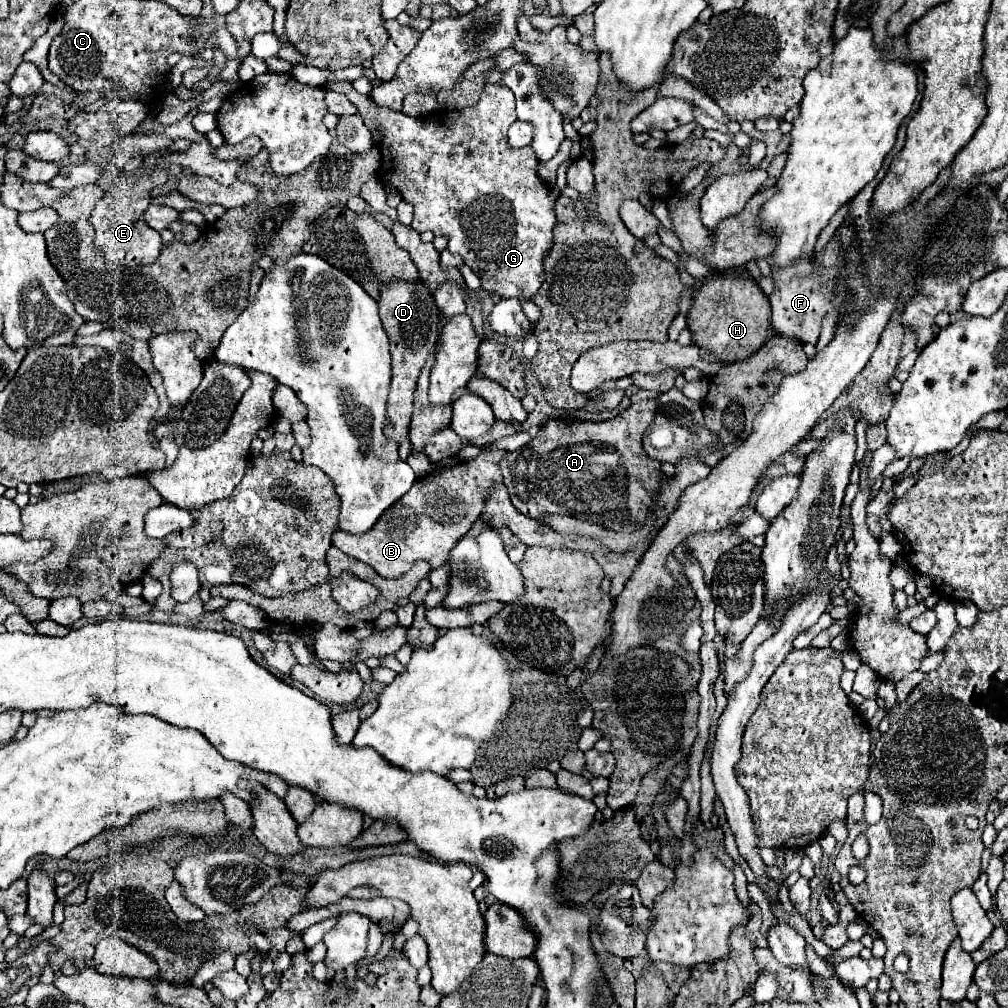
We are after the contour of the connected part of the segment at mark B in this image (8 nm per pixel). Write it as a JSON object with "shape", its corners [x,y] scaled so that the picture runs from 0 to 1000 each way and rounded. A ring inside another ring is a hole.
{"shape":[[[484,445],[466,457],[454,459],[446,467],[427,469],[413,475],[407,487],[385,503],[385,507],[381,507],[369,527],[361,531],[333,527],[329,531],[329,541],[333,541],[339,549],[367,561],[373,568],[385,574],[399,572],[415,555],[425,557],[429,564],[437,564],[444,557],[448,543],[476,513],[486,487],[498,481],[496,457],[500,451],[502,447]]]}

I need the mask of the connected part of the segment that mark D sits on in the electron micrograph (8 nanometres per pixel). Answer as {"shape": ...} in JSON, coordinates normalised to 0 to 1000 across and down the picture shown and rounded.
{"shape":[[[391,279],[383,285],[379,285],[377,289],[377,316],[381,320],[381,328],[387,334],[387,350],[389,350],[389,382],[387,382],[387,394],[385,394],[385,416],[383,416],[383,434],[397,439],[399,436],[405,436],[405,424],[409,418],[409,392],[413,386],[413,378],[417,374],[417,368],[429,348],[429,344],[435,338],[435,318],[437,318],[437,311],[431,303],[431,295],[425,293],[425,287],[419,281],[405,281],[405,279]]]}

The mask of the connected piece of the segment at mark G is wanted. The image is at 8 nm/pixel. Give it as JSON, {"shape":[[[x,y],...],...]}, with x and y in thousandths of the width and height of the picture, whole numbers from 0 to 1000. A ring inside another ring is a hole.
{"shape":[[[347,80],[323,82],[333,92],[343,94],[353,106],[369,132],[375,132],[373,144],[379,154],[377,174],[387,172],[387,184],[393,186],[401,199],[411,203],[409,225],[415,231],[429,229],[444,235],[444,249],[454,251],[460,261],[478,277],[478,287],[496,295],[528,297],[540,279],[540,253],[548,245],[548,227],[552,221],[550,199],[542,182],[532,172],[532,152],[528,146],[510,148],[502,140],[504,126],[512,120],[510,94],[502,84],[482,84],[472,104],[456,110],[438,110],[419,118],[409,118],[399,110],[377,106],[369,96],[357,94]]]}

